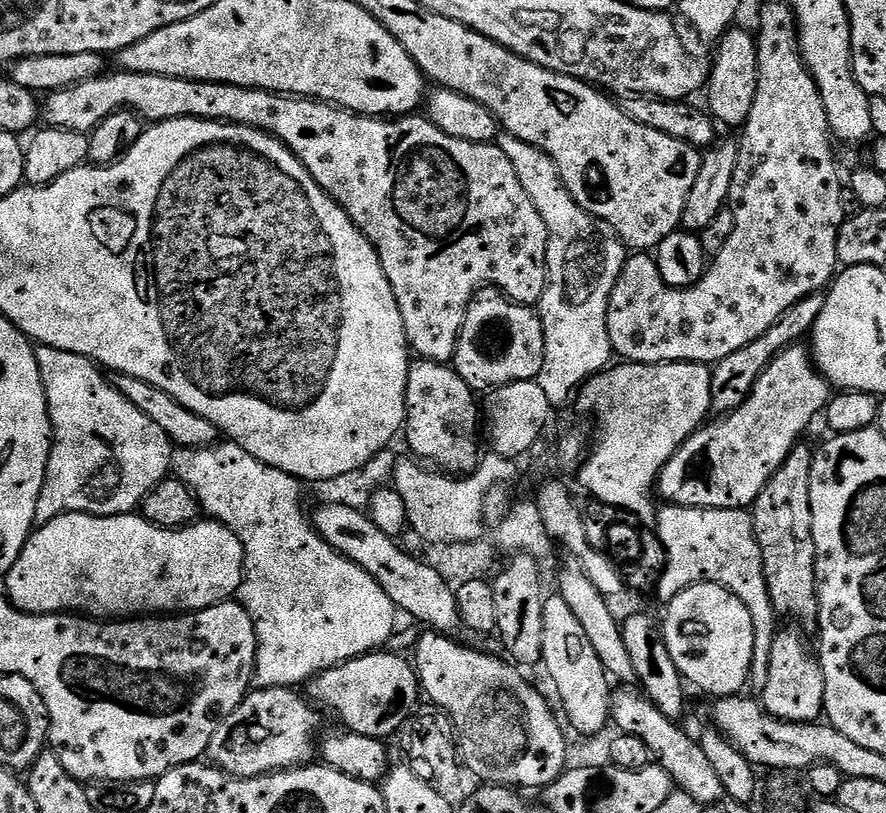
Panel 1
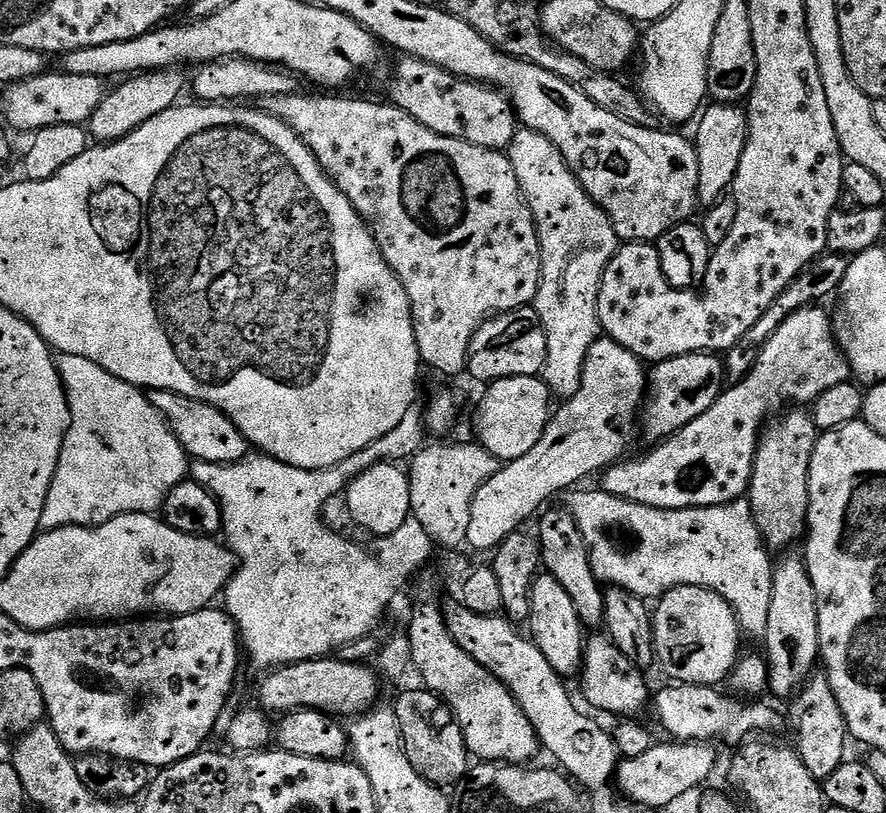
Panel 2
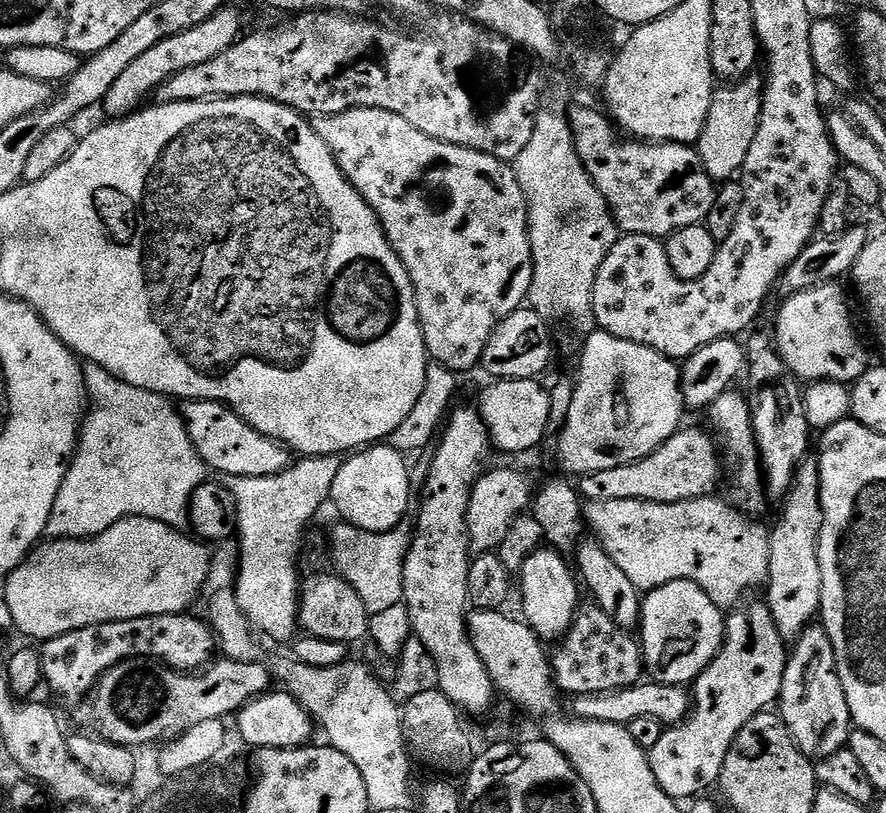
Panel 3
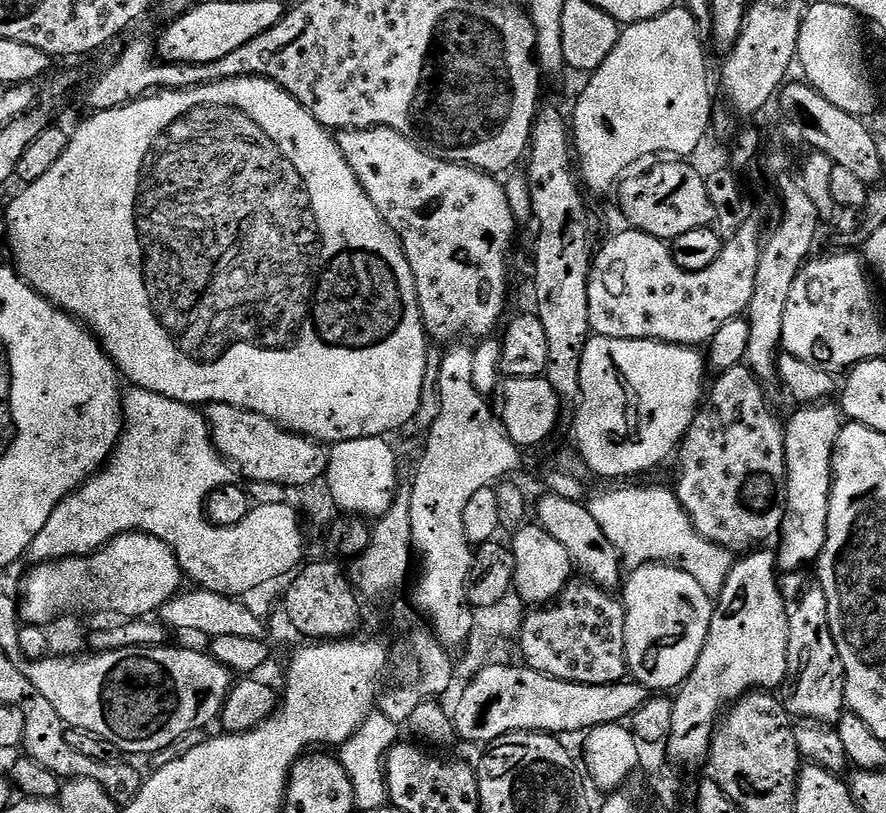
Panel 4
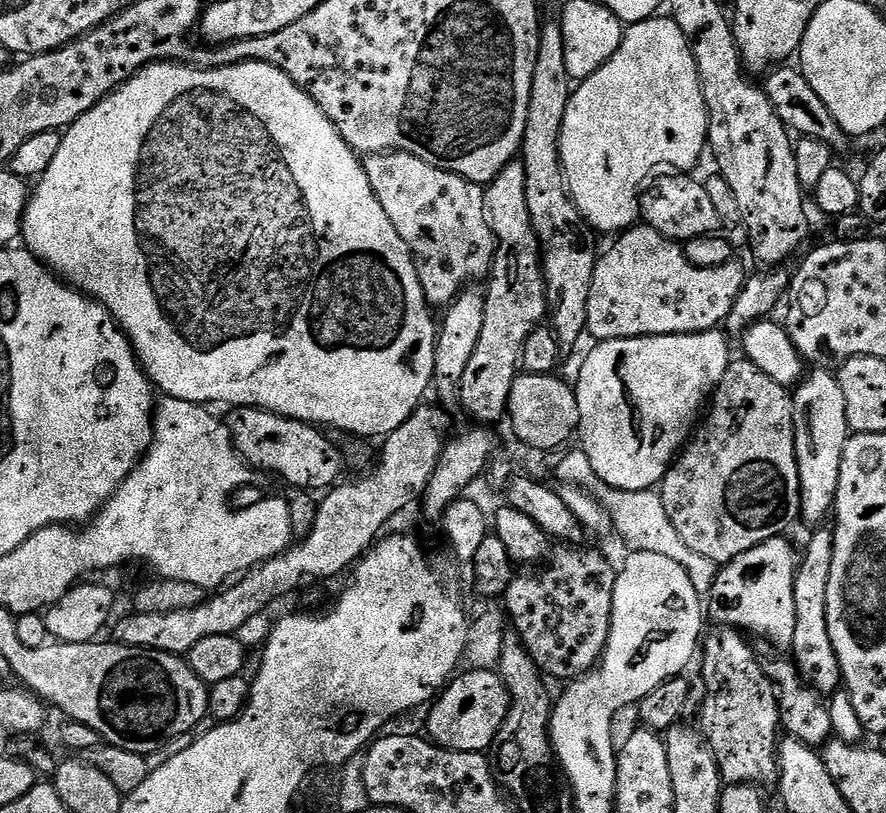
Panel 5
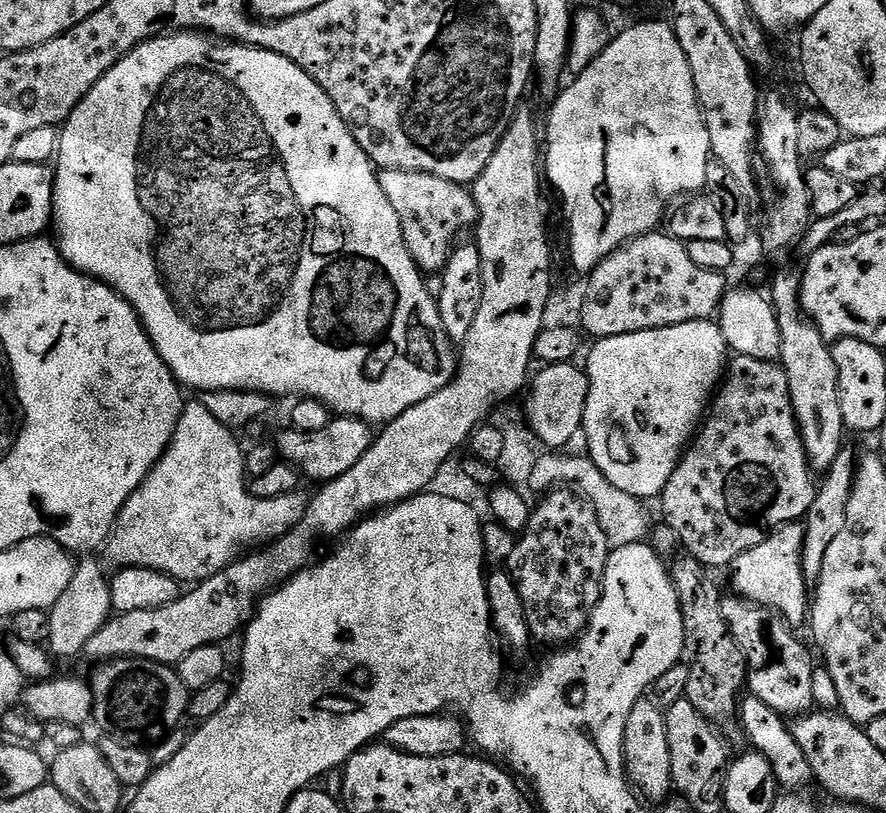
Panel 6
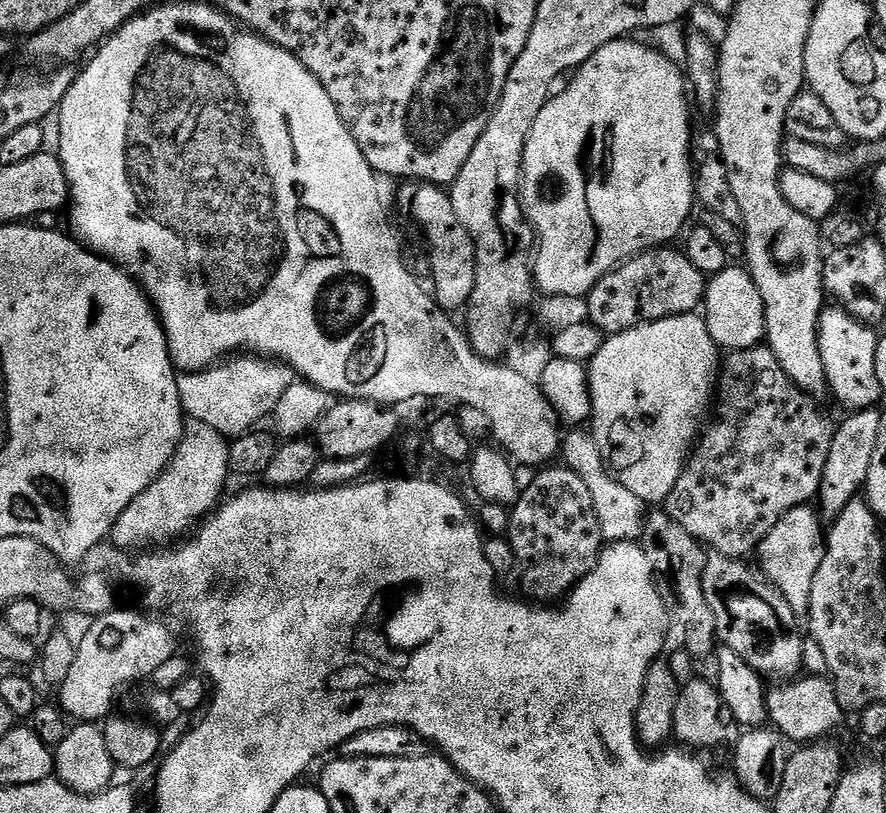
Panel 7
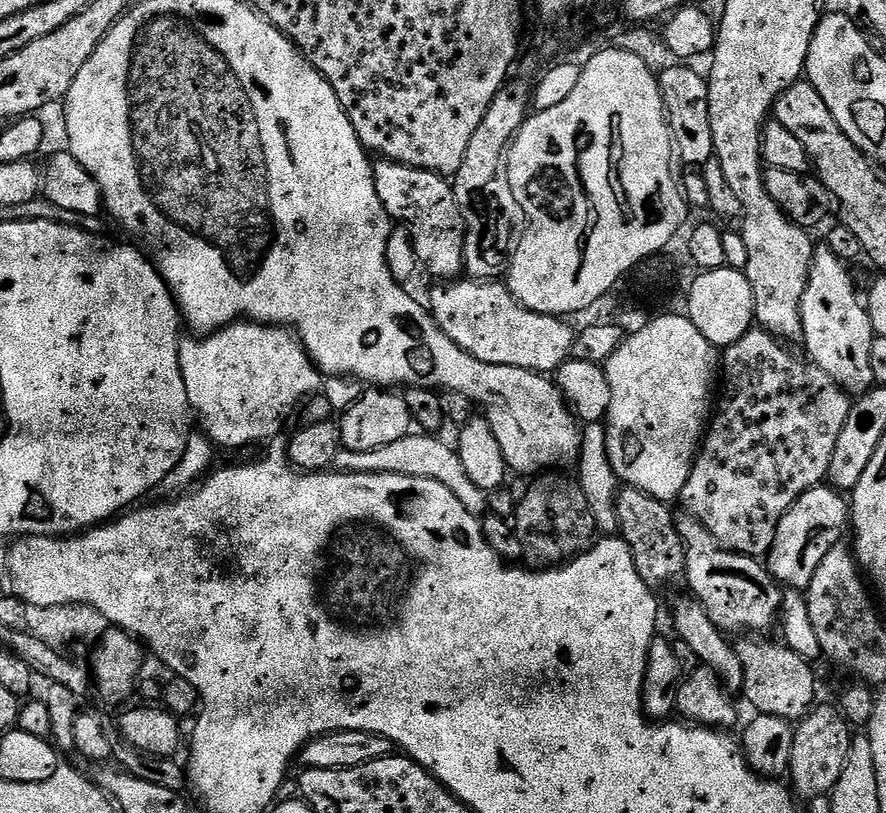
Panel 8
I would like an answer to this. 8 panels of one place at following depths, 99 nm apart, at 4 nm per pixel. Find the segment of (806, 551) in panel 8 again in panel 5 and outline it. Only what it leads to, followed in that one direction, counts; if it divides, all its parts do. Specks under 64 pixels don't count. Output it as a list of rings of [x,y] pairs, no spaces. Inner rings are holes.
[[[783,535],[738,554],[717,571],[716,581],[707,601],[706,612],[716,619],[717,625],[735,628],[741,633],[753,632],[765,636],[776,644],[791,645],[794,638],[794,577],[798,563],[797,553],[792,553]]]

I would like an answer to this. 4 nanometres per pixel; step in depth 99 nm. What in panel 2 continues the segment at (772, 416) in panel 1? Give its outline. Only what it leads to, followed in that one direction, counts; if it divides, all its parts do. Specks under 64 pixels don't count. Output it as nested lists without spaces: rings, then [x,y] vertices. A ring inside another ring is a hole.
[[[811,306],[794,313],[774,332],[770,342],[766,342],[758,362],[743,380],[725,387],[714,406],[710,406],[710,410],[694,418],[694,422],[690,422],[667,440],[659,441],[649,456],[640,456],[637,460],[625,459],[605,468],[599,477],[602,491],[614,498],[666,510],[709,508],[741,499],[752,481],[754,458],[770,417],[785,406],[811,406],[819,396],[826,394],[826,390],[842,386],[853,379],[852,367],[836,341],[833,317],[829,313],[827,316],[822,309],[824,308],[820,306]]]

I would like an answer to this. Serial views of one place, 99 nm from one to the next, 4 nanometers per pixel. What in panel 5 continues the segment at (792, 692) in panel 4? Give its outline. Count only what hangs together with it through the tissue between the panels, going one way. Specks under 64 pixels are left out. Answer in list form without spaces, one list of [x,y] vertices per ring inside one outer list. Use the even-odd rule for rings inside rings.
[[[820,526],[808,540],[804,556],[799,557],[794,577],[794,638],[790,645],[790,659],[800,671],[800,678],[817,694],[831,694],[841,687],[840,663],[834,654],[834,642],[830,642],[830,630],[826,622],[826,586],[830,586],[830,562],[834,538],[833,529]]]

